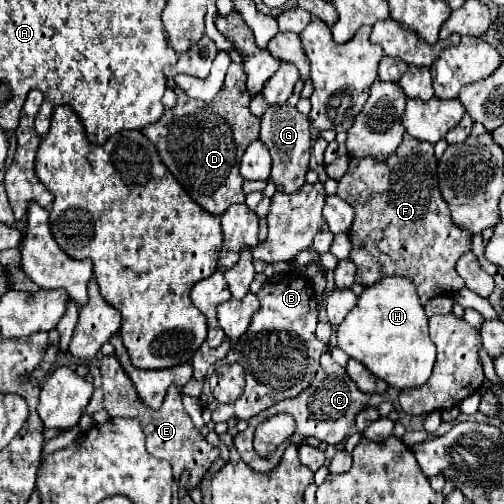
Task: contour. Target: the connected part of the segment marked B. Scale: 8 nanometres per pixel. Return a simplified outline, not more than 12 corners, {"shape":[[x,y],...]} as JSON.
{"shape":[[266,281],[226,361],[246,389],[202,395],[212,421],[250,419],[300,395],[328,351],[312,281]]}

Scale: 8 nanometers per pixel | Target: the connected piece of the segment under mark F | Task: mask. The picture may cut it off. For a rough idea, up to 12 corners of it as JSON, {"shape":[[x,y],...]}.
{"shape":[[432,143],[350,159],[356,281],[458,293],[472,233],[438,191]]}

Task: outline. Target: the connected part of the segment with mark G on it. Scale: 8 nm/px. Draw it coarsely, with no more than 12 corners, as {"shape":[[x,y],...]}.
{"shape":[[270,105],[260,141],[272,155],[280,191],[304,185],[310,119],[290,105]]}

